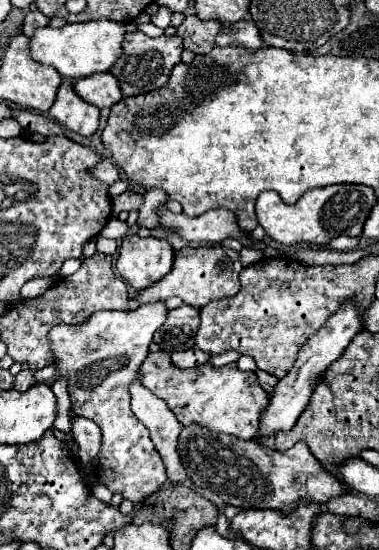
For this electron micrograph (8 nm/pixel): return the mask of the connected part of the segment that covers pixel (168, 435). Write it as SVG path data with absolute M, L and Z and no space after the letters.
M140 376L136 382L132 382L130 394L132 394L132 412L150 430L152 442L156 444L156 450L160 452L166 464L166 474L170 482L172 484L184 482L188 474L178 456L178 436L182 430L180 422L176 422L176 416L172 414L172 410L168 410L164 400L156 398L140 384Z

